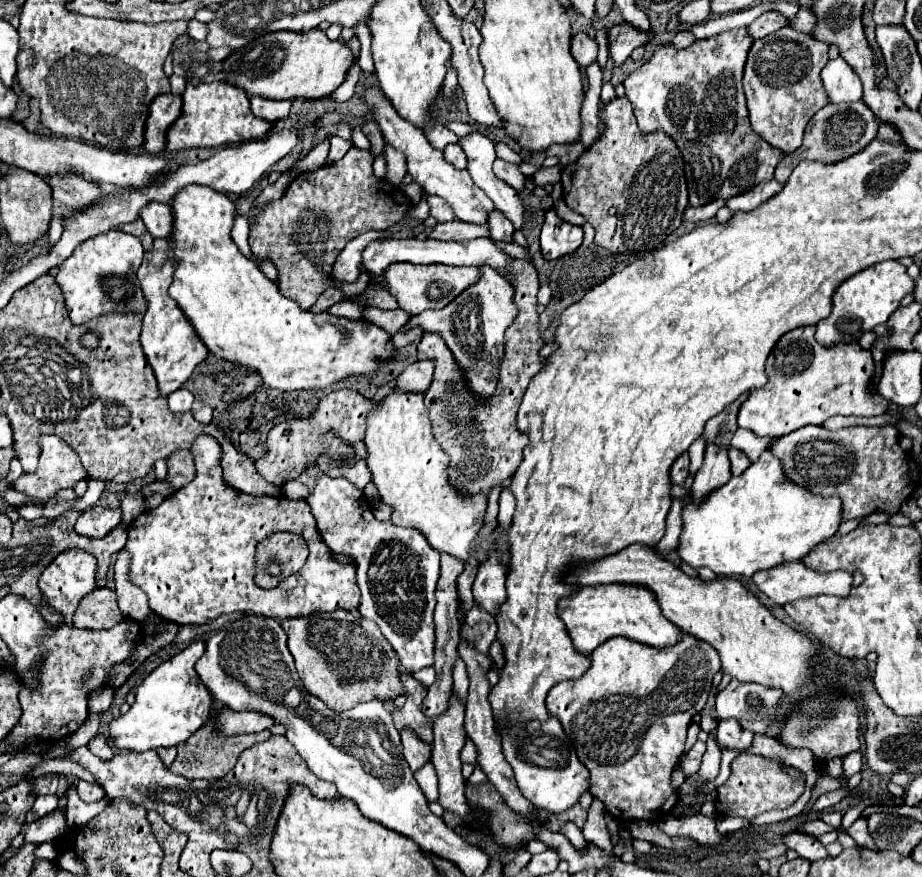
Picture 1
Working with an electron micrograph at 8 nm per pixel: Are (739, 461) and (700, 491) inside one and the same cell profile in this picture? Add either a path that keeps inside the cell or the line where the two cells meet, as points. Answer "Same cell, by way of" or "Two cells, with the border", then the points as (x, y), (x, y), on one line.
Two cells, with the border (728, 449), (730, 468), (733, 477)

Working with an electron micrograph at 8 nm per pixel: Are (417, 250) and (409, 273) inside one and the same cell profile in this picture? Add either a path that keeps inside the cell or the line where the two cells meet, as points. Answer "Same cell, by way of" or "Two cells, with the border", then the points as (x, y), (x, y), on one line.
Two cells, with the border (388, 290), (389, 286), (384, 274), (395, 263), (443, 264), (453, 267), (467, 266), (480, 269)

